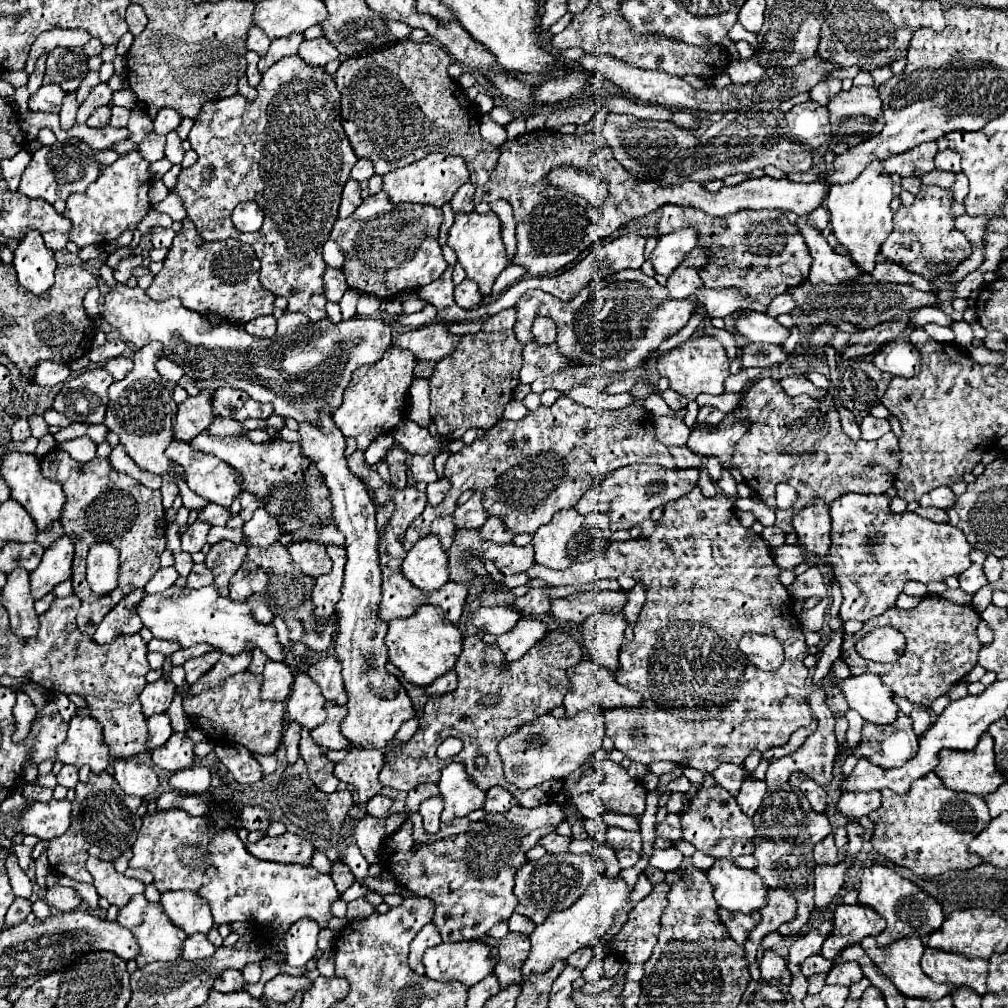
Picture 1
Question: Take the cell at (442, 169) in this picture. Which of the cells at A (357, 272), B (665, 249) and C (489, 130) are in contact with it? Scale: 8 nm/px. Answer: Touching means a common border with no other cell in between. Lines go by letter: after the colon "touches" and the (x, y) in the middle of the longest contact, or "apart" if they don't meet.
A: touches (409, 202)
B: apart
C: apart

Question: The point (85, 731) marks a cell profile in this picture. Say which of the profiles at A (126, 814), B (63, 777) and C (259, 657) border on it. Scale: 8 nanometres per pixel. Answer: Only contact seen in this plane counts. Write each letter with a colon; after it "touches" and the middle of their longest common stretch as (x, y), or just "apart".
A: touches (98, 773)
B: touches (72, 765)
C: apart

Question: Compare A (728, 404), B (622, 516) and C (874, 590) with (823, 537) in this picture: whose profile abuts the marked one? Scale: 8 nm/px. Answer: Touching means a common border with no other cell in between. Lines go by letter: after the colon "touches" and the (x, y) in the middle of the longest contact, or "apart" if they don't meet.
A: apart
B: apart
C: touches (829, 532)

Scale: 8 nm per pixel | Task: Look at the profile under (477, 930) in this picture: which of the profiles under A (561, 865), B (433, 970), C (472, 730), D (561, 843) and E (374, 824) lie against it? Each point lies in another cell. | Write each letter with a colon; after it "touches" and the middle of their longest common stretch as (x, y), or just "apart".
A: touches (514, 885)
B: touches (462, 940)
C: touches (536, 806)
D: touches (544, 834)
E: touches (381, 849)

